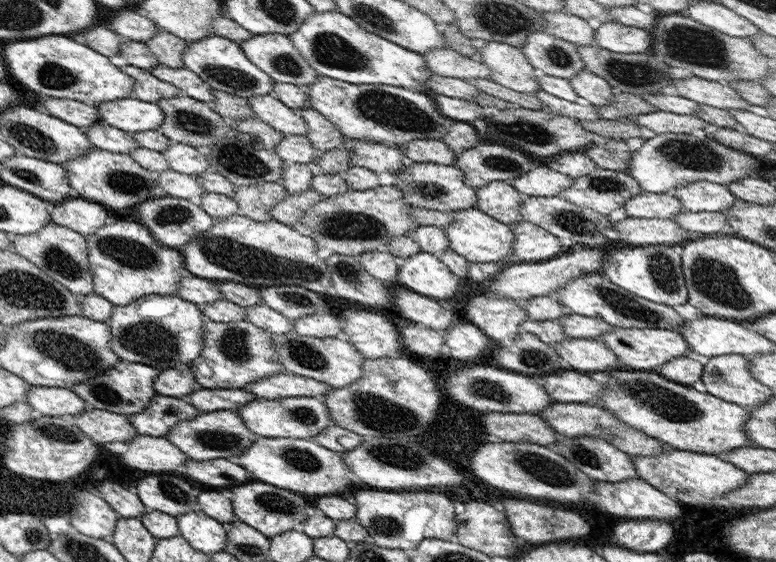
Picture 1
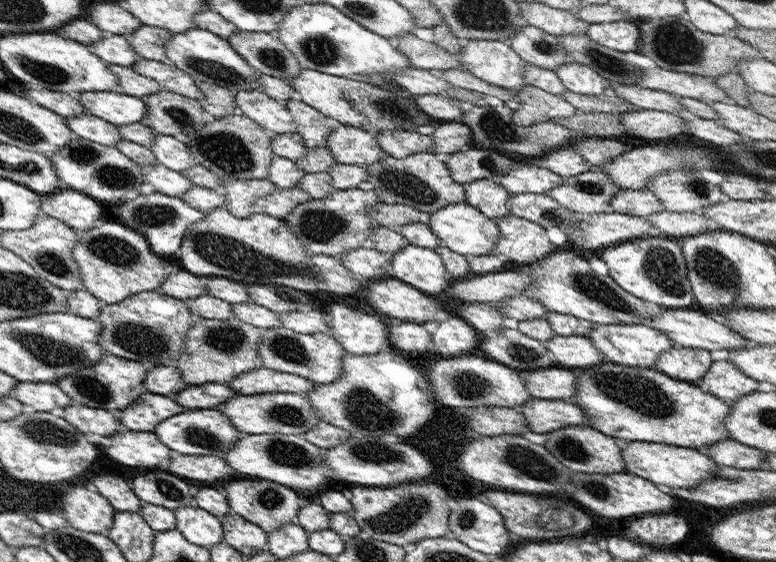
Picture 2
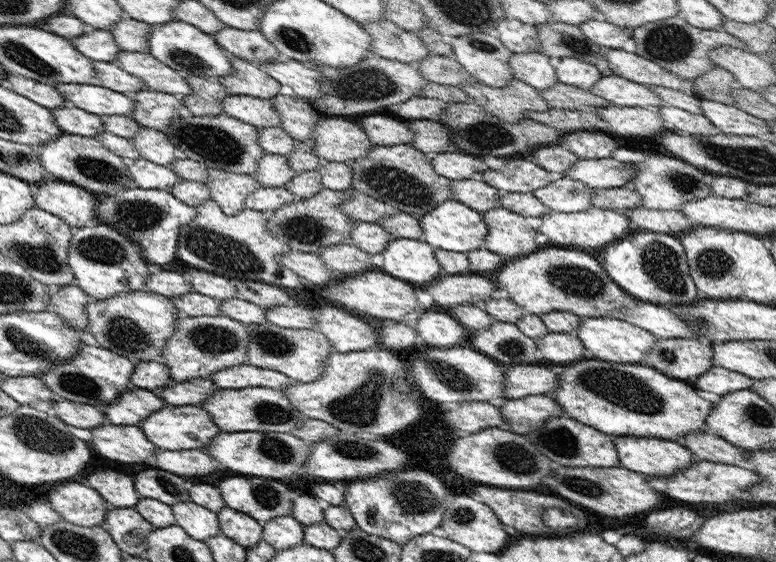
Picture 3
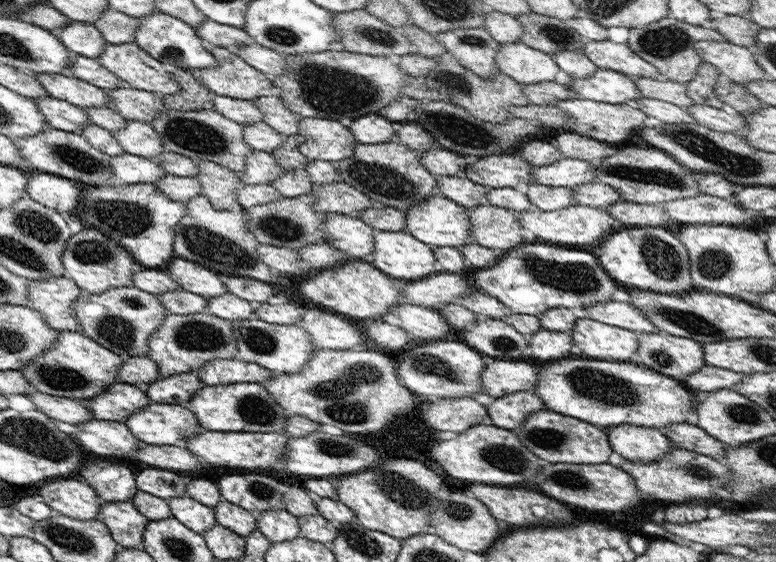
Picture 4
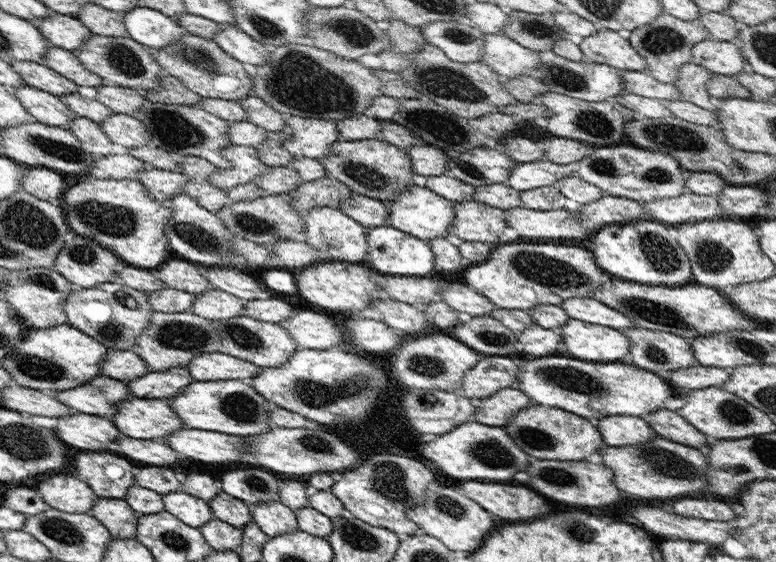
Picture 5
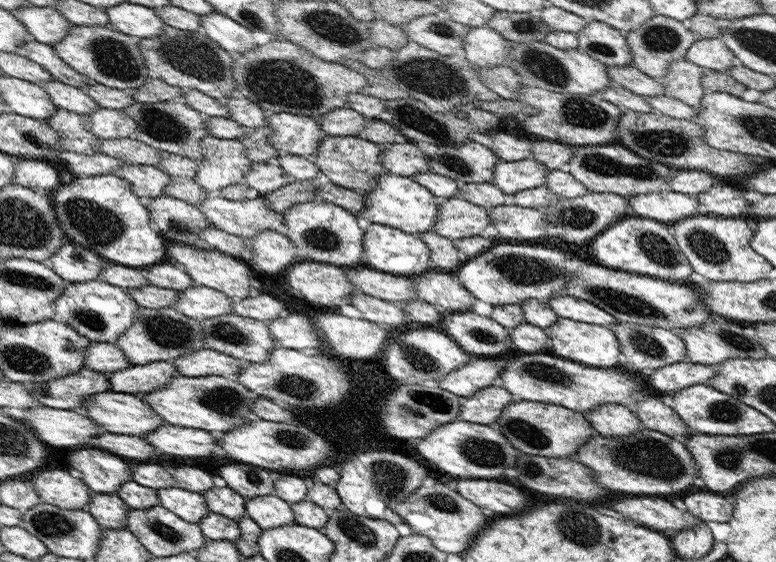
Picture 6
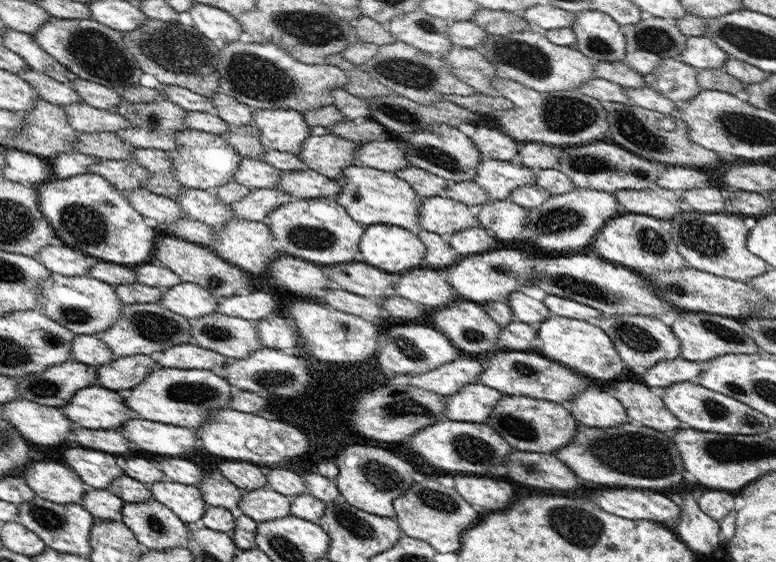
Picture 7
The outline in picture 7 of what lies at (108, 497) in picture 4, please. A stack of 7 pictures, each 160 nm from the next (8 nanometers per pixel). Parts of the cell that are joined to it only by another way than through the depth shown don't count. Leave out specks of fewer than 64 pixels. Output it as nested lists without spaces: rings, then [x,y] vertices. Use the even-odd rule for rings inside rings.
[[[75,446],[65,450],[64,459],[87,489],[107,489],[114,478],[123,475],[119,458],[103,451]]]

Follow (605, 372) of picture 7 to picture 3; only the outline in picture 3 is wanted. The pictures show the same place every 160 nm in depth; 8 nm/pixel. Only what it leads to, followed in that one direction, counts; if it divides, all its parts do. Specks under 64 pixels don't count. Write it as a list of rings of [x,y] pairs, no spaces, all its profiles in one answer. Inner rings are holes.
[[[609,317],[580,318],[579,326],[574,333],[591,358],[617,364],[640,364],[657,339],[653,333],[645,329]]]

